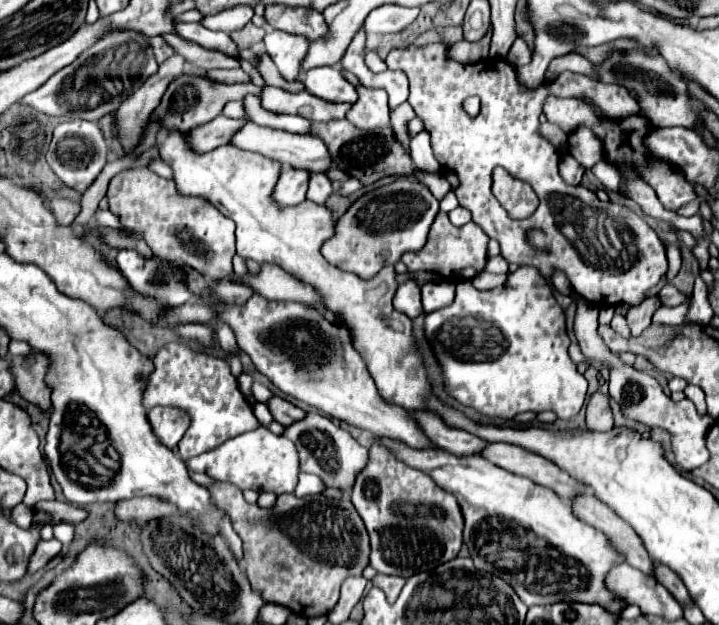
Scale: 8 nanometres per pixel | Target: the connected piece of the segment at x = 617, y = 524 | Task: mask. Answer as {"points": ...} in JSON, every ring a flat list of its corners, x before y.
{"points":[[594,495,576,497,572,501,572,505,574,505,574,513,578,513,578,517,582,517,582,521,586,521,588,525,594,525,596,529,602,529,614,541,614,545,618,545,618,549,622,549,622,553,626,553,628,565,640,569,646,575,654,575,654,561,650,559,642,539,608,505,604,505]]}

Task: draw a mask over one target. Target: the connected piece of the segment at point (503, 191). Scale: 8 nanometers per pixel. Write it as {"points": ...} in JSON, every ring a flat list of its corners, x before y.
{"points":[[502,169,494,171,494,196,513,219,524,219,538,207,538,195,526,181,510,177]]}

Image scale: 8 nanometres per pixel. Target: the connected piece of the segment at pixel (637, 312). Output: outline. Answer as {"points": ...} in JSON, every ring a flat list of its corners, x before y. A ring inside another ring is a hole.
{"points":[[650,297,650,301,644,301,642,305,638,307,630,307,626,311,626,321,628,321,628,327,632,329,634,337,642,335,648,327,650,327,650,319,652,319,652,313,660,307,660,299,658,297]]}

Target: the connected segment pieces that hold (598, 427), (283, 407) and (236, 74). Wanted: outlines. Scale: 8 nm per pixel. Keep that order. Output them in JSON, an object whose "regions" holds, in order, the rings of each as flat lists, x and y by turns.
{"regions":[[[594,393,590,397,590,403,586,407,586,427,590,431,600,431,600,433,606,433,614,427,612,425,612,411,610,411,606,395]],[[272,395,266,405,268,405,272,417,274,417,278,423,282,423,284,427,286,427,286,425,292,425,294,421,298,421,298,419,304,417,304,411,302,411,300,407,292,405,292,403,284,401,282,397,276,397,276,395]],[[212,69,212,71,208,71,208,73,206,73,206,77,208,77,208,79,212,79,212,81,218,81,218,83,232,83,232,81,246,83,246,81,250,81,250,77,248,77,242,69,238,69,238,71]]]}

